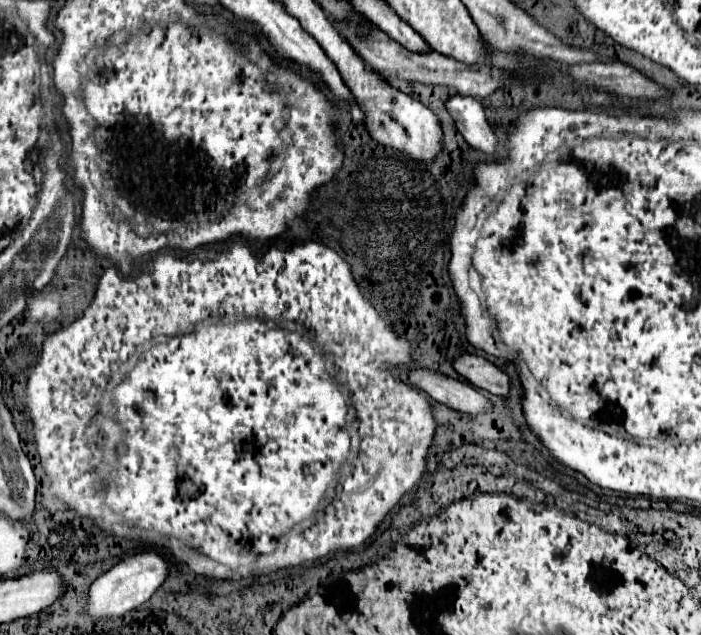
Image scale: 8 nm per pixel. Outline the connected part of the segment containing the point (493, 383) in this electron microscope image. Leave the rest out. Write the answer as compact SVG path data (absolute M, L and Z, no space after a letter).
M461 355L459 359L455 359L453 367L459 375L463 375L471 385L479 389L501 397L507 397L511 393L511 377L485 357Z

